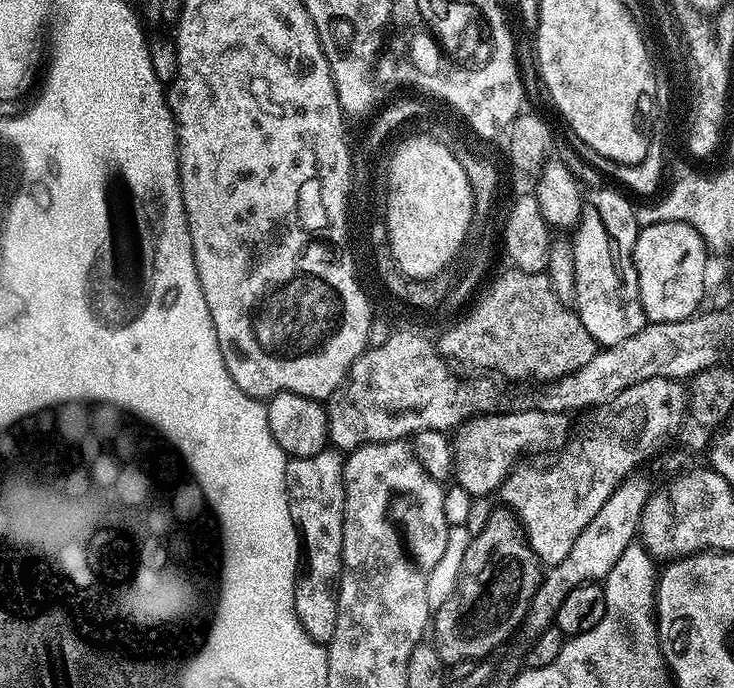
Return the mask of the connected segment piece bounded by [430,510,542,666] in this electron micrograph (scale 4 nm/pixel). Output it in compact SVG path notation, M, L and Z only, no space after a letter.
M503 510L504 512L493 511L488 517L487 523L484 524L483 530L475 533L469 539L468 545L466 546L466 554L462 558L462 570L460 571L460 576L454 582L454 588L456 588L456 597L453 600L448 600L440 609L435 609L434 619L430 624L430 636L434 641L434 645L441 659L444 661L445 665L452 665L456 662L460 662L462 659L472 659L479 660L481 658L487 657L488 652L492 652L516 627L523 625L525 623L526 617L528 615L528 607L532 604L532 599L536 593L536 587L540 585L542 579L542 565L540 559L534 554L534 550L528 544L528 538L524 534L523 527L519 520L516 519L515 515L511 511Z

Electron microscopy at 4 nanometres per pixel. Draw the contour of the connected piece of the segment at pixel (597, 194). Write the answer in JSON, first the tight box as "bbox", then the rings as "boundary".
{"bbox":[572,188,646,349],"boundary":[[[596,188],[592,193],[589,191],[585,195],[584,210],[572,240],[576,270],[573,279],[574,299],[576,298],[574,311],[582,326],[586,326],[586,334],[590,334],[590,338],[594,338],[601,349],[618,346],[620,342],[642,330],[646,323],[642,298],[638,290],[638,274],[632,257],[638,231],[636,208],[627,200],[629,197],[623,191],[612,188]]]}

